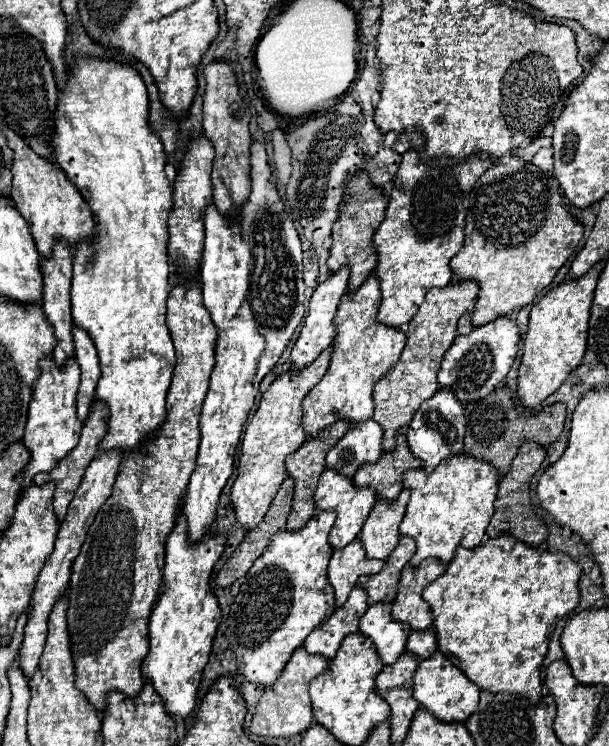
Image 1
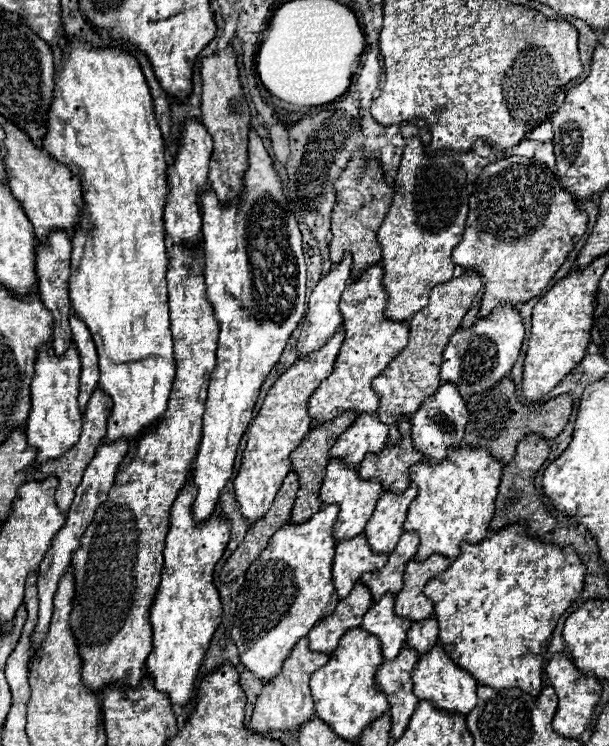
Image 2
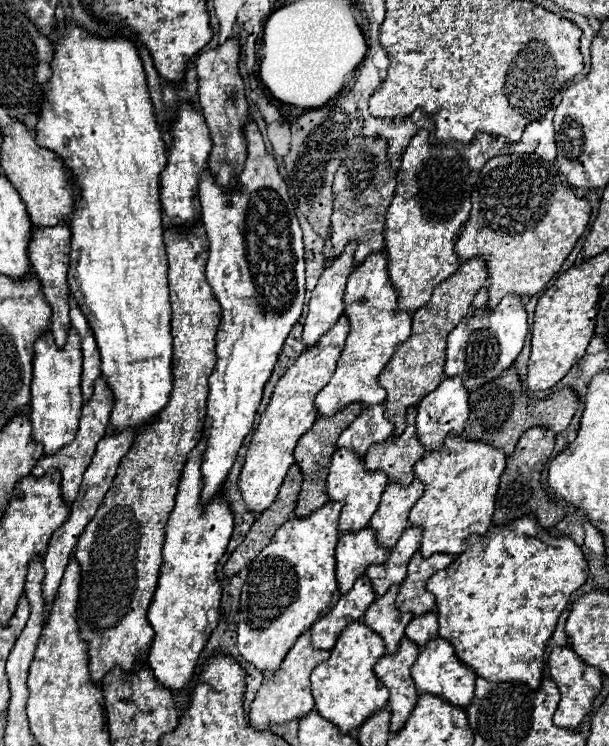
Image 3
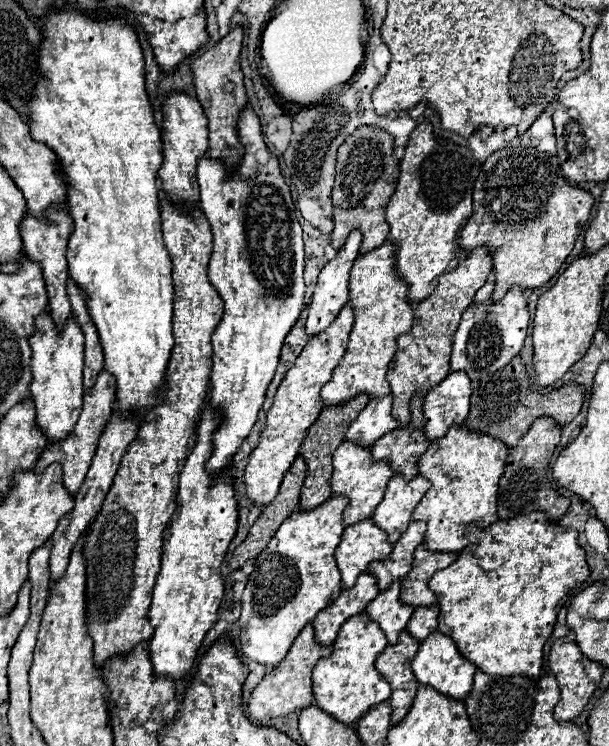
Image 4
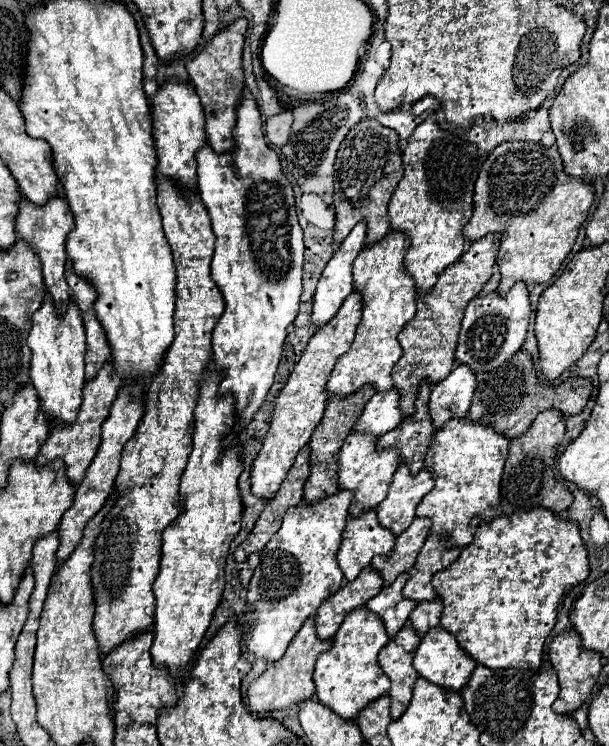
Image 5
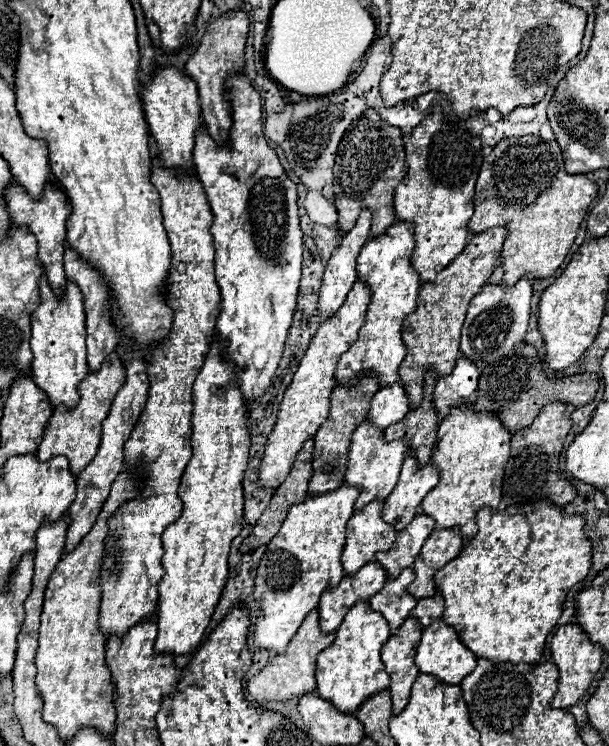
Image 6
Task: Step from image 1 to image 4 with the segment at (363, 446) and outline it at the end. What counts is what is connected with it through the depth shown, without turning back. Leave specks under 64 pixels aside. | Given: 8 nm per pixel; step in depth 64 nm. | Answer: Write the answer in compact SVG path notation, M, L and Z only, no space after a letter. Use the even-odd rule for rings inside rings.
M392 394L384 398L374 398L366 404L360 416L350 424L346 440L354 440L362 446L372 446L378 438L392 432L398 426L398 420L392 418Z

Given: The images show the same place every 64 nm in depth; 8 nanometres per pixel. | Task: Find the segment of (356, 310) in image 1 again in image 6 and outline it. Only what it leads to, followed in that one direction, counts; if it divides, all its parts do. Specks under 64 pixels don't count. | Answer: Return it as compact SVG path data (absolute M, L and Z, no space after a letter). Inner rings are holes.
M394 222L384 234L368 240L358 256L358 278L372 290L372 300L366 314L366 324L360 328L358 340L348 352L340 356L336 366L336 384L348 384L358 380L364 372L376 372L380 386L390 386L398 380L398 368L406 358L406 346L402 342L402 322L414 312L420 276L412 268L414 252L414 226L410 222Z

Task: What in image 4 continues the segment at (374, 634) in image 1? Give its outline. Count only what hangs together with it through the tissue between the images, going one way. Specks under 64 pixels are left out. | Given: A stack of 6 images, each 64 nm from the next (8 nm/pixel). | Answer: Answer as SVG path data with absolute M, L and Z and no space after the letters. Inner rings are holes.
M398 578L392 582L392 586L384 592L380 592L372 602L366 606L366 614L380 624L384 630L388 644L394 646L398 640L398 634L406 628L410 614L414 612L414 606L400 602L400 586L404 578Z

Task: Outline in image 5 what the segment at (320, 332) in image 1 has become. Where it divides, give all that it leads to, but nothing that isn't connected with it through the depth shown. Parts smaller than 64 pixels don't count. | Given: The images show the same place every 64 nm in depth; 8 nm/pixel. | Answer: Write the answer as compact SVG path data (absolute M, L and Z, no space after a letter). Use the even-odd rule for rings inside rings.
M360 220L352 228L352 232L342 240L340 248L334 252L334 256L330 258L330 262L326 264L320 276L316 296L314 296L312 324L324 326L330 318L334 318L334 314L338 312L346 296L352 292L354 288L352 264L354 264L354 258L364 248L364 242L366 242L366 220Z

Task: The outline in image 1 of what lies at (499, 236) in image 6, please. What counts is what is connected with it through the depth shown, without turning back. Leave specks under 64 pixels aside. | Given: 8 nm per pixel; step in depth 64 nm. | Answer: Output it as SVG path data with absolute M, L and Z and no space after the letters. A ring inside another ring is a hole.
M452 282L444 288L432 288L426 294L426 300L420 306L420 310L416 312L416 316L408 322L408 330L406 330L408 344L402 350L400 360L374 386L376 410L374 410L372 420L382 424L382 428L384 428L384 440L382 440L384 452L390 452L396 448L398 428L408 426L412 420L412 414L416 414L418 406L426 398L432 398L434 392L438 390L436 372L440 370L444 352L452 346L458 320L468 310L472 310L472 304L476 298L478 298L476 282Z

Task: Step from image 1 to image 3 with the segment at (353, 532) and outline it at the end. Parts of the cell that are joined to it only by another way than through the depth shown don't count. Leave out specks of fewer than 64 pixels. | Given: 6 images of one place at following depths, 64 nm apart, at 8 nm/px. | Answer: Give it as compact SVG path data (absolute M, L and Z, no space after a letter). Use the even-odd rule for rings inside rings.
M340 448L334 452L326 486L328 486L330 500L344 502L344 508L340 514L340 524L338 524L340 532L354 532L354 530L364 528L370 522L374 510L380 504L380 498L382 498L386 484L388 484L388 480L386 480L384 472L380 472L380 470L370 472L364 468L364 456L356 454L354 450L346 450L346 448Z

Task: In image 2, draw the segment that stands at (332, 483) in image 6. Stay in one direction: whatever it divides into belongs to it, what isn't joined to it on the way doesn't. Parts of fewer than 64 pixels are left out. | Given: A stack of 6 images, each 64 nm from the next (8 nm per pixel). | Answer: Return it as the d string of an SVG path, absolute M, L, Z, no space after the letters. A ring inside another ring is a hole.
M348 410L346 414L340 414L338 418L316 426L314 430L310 430L310 432L304 436L304 440L300 442L300 446L292 452L292 456L290 456L290 458L292 458L292 470L294 470L296 474L300 474L300 476L298 476L298 478L300 478L300 490L298 490L298 494L296 494L296 506L294 506L292 518L290 518L294 524L304 522L306 518L310 518L312 514L316 514L316 512L322 508L322 502L320 502L318 494L320 494L320 488L322 488L322 480L324 480L326 466L328 466L328 462L330 462L330 448L334 446L336 438L338 438L344 430L350 428L350 424L352 424L354 418L356 418L354 414L356 414L354 410Z

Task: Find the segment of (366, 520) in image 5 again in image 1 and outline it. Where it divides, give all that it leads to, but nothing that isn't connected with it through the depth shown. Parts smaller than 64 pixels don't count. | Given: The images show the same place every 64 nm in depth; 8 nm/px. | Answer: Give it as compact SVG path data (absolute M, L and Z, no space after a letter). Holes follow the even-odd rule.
M358 538L350 542L350 546L334 550L328 566L328 578L334 586L336 606L342 606L342 602L346 602L350 590L356 586L360 576L378 574L382 566L384 560L374 560L366 556L366 550Z

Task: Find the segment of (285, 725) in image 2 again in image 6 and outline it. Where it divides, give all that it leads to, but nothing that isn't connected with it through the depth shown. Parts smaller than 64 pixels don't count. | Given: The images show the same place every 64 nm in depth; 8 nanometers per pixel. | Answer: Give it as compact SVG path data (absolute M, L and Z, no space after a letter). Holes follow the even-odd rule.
M314 608L306 620L302 622L302 626L298 628L296 636L290 640L288 648L282 654L276 654L270 658L270 662L248 680L246 688L250 692L250 698L256 704L266 704L270 700L290 700L290 698L298 698L306 692L314 692L316 690L316 678L314 678L314 670L316 670L316 656L326 650L332 642L334 642L334 632L324 634L320 630L320 616L318 616L318 608Z

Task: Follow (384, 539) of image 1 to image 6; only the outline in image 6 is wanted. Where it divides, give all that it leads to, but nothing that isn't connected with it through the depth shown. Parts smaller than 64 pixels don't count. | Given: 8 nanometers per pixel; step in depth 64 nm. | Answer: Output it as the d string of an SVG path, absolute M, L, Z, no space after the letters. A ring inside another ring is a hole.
M408 454L398 478L396 488L384 502L382 518L396 526L396 530L402 530L402 526L408 526L412 518L418 514L418 508L424 500L424 496L438 484L438 466L436 464L424 464L418 466L416 454Z

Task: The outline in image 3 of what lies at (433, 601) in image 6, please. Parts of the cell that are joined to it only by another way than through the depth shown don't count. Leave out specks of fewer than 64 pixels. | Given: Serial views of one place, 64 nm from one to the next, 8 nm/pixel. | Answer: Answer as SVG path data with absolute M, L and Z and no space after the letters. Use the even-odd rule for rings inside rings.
M430 610L426 614L414 616L412 622L406 626L406 638L416 642L418 646L424 646L436 632L438 632L436 610Z

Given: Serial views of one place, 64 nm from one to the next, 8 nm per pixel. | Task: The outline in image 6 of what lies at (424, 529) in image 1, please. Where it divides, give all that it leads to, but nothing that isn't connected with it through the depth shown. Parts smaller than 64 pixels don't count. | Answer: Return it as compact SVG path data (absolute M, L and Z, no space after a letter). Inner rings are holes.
M472 402L450 410L450 416L440 422L438 442L430 458L438 464L440 482L420 504L422 512L436 520L436 530L460 526L464 540L470 540L478 530L478 510L484 506L490 506L492 510L498 508L504 466L510 458L510 438L510 430L502 424L496 412L476 412Z

